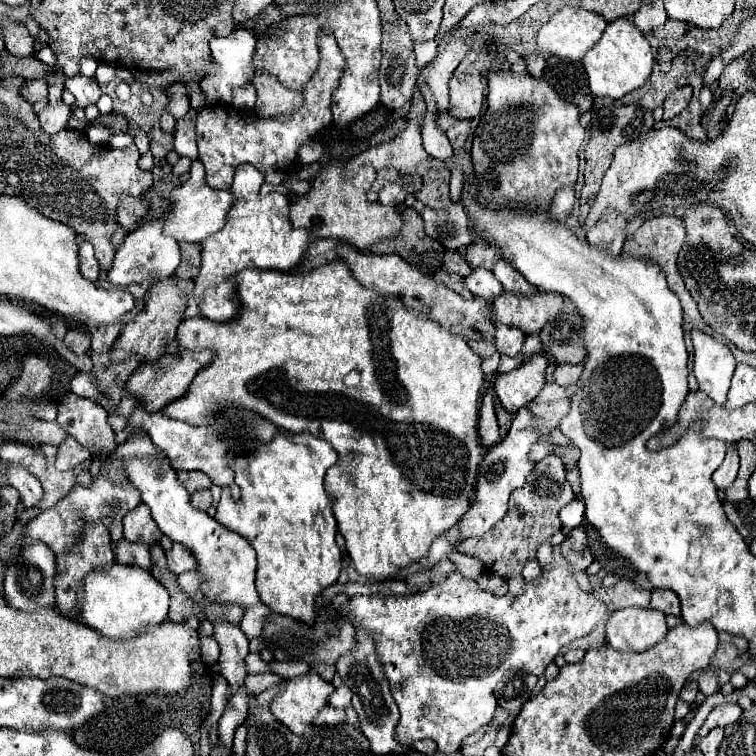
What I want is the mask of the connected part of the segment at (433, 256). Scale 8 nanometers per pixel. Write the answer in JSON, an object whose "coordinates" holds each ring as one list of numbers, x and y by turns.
{"coordinates":[[405,209,401,213,403,227,397,235,381,239,369,251,371,253,395,253,401,255,407,263,417,267,425,275,433,275,441,269,445,249,429,239,423,231,423,219,415,209]]}

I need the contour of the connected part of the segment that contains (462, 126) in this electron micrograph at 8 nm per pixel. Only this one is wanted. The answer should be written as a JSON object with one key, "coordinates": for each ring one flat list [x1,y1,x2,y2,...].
{"coordinates":[[457,121,453,127,447,129,447,137,449,137,453,149,461,149,467,135,469,135,469,121]]}

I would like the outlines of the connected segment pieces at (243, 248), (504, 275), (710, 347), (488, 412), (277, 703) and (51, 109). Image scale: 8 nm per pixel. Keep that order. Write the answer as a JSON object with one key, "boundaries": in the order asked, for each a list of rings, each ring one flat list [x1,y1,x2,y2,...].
{"boundaries":[[[241,165,235,171,235,181,231,191,237,201,231,207,225,227,201,243,201,271,195,277,195,301,203,317,215,323,229,323,239,313,241,301,237,297,235,275,243,269,275,269,275,271,295,271,305,259,309,249,309,231,293,229,289,221,287,197,273,191,261,195,263,173,253,165]],[[497,261,493,265,493,275,501,281,501,285,507,291,521,293,521,295,531,295,533,291,537,291,537,287,533,287,531,283,527,283,525,277,519,271,515,271,513,267,509,267,509,263,505,263,505,261]],[[693,331,693,347,693,373,699,389,705,391,717,405,723,405,737,365,731,349,701,331]],[[485,395,483,403,481,403,481,411,479,411,479,441,483,447,491,447,497,443,499,439,499,425,497,425,497,417,495,417,495,409,493,409,493,395]],[[305,673,295,679,287,679,281,691,273,697,269,709,277,721,281,721,291,733,303,735,305,727,321,707,327,705,333,685,323,681,317,673]],[[57,103,57,105,47,105,37,117,39,117,39,123,43,127,45,133,59,133,63,129,67,129,67,121,71,117,71,105,67,103]]]}

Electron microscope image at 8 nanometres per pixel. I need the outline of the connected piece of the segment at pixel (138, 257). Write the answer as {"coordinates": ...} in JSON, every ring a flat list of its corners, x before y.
{"coordinates":[[165,217,145,221,139,229,131,231,123,241,121,249,115,253,113,267,107,273,107,281,113,285,131,285,131,283,151,283,155,277,171,277,179,265,179,245,171,235,163,233]]}

